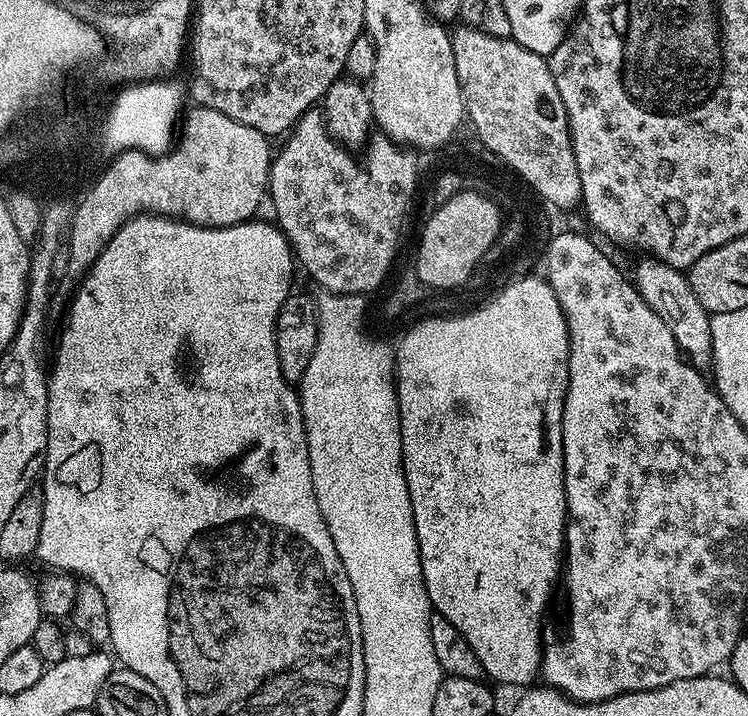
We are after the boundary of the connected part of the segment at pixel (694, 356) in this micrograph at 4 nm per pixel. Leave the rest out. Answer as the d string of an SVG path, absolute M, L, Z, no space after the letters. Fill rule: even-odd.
M640 258L636 264L634 283L642 294L646 306L670 326L670 334L674 334L676 345L686 357L689 364L697 370L704 370L712 363L712 339L710 338L710 322L712 317L698 302L694 290L690 286L687 275L681 269L672 268L666 262L655 258Z

